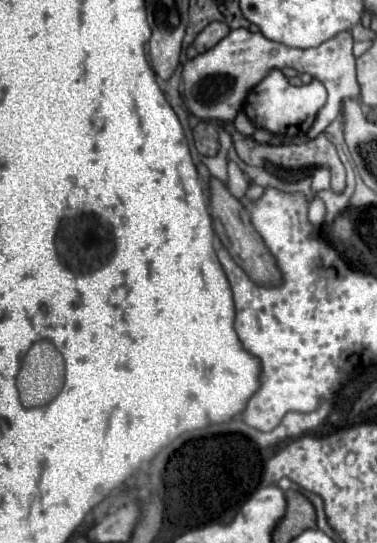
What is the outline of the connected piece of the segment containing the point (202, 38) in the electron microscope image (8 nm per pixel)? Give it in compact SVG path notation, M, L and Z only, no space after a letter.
M210 22L194 40L194 48L198 52L204 52L204 50L210 50L214 48L224 36L228 36L230 28L224 24L224 22Z

